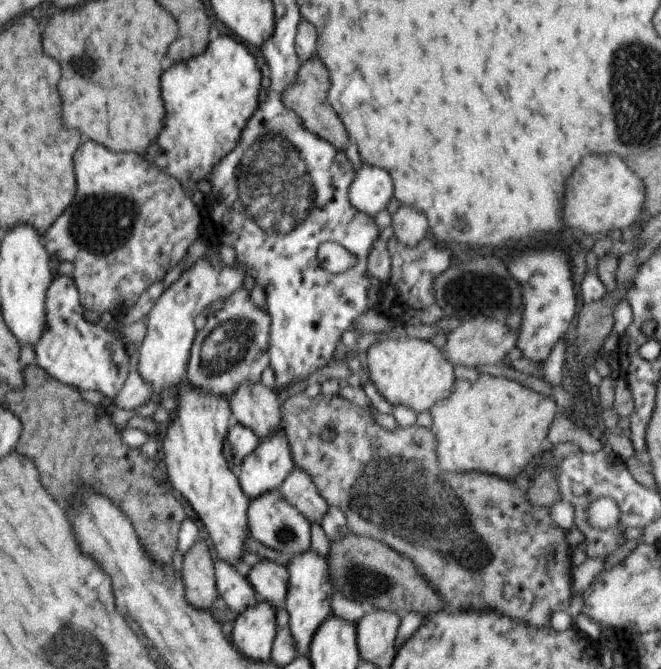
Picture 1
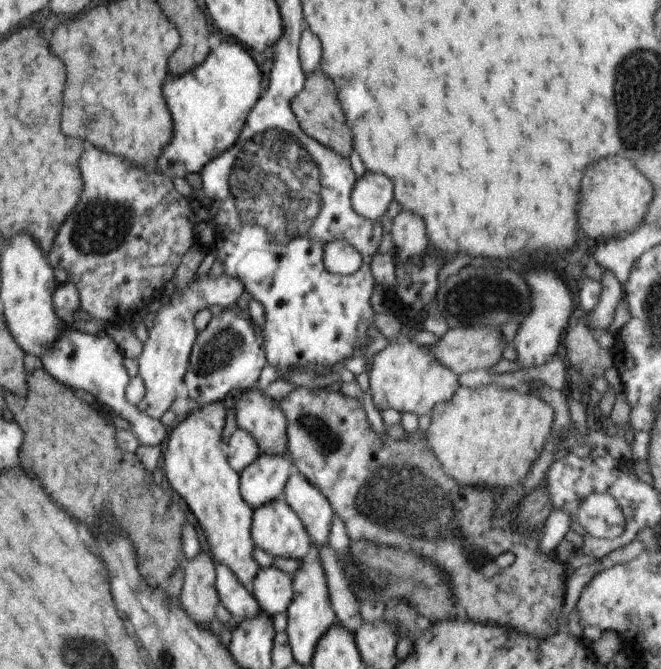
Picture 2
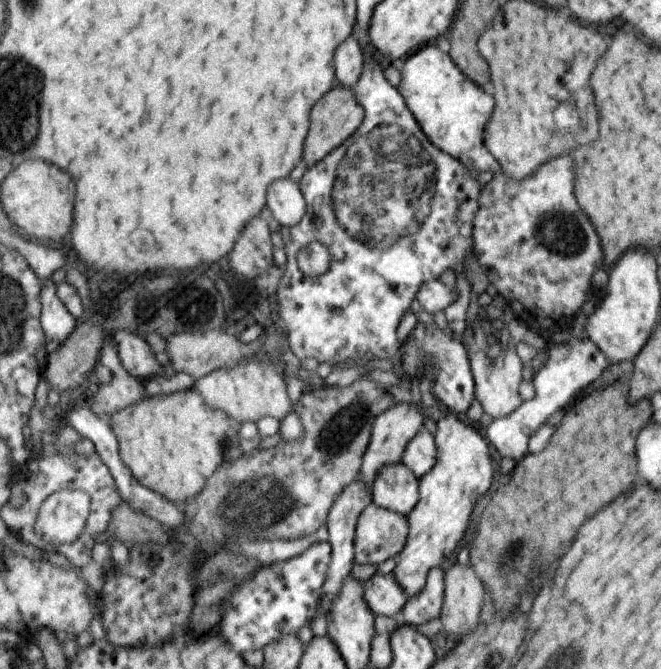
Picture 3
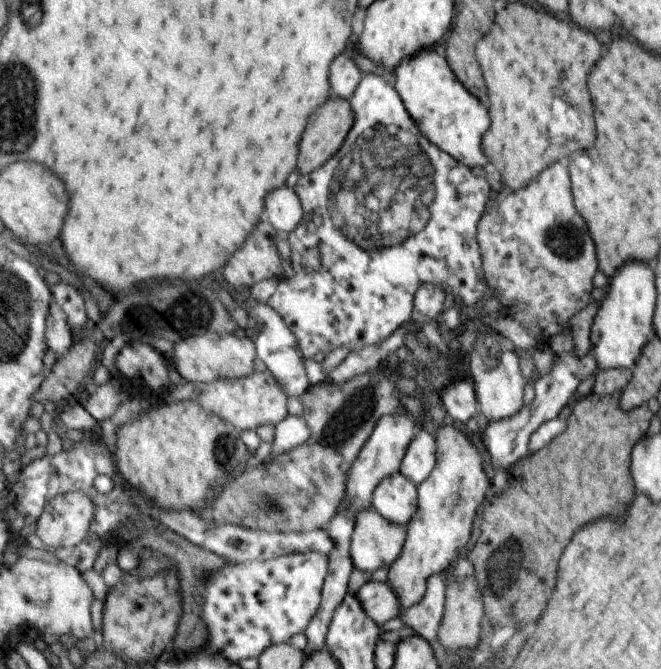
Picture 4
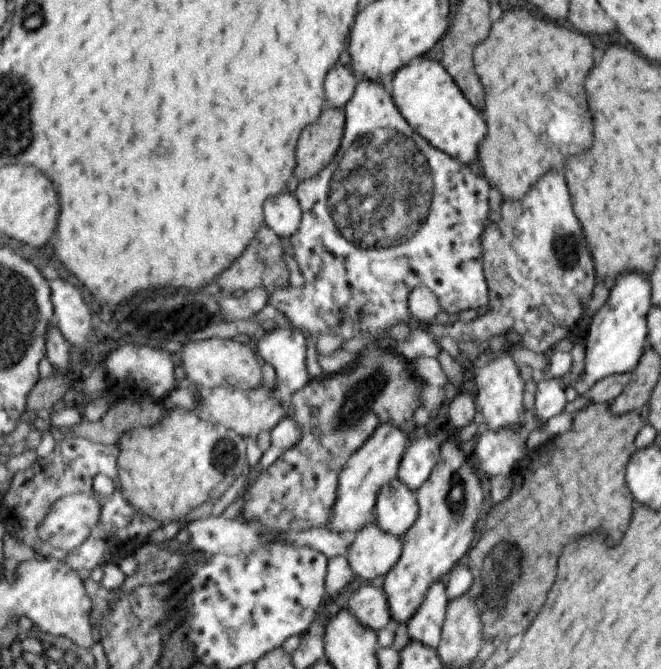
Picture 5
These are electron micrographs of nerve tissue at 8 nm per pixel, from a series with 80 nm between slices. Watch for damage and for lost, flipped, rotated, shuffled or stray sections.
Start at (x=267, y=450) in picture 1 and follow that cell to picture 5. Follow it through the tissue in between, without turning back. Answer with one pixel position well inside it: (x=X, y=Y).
(x=397, y=510)

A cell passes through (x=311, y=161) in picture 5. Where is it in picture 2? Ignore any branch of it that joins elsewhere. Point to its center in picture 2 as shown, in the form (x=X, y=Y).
(x=314, y=109)

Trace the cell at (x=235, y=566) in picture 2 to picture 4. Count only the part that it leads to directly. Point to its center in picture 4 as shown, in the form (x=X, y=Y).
(x=448, y=501)

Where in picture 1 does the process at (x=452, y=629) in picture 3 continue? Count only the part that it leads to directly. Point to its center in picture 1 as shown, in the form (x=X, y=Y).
(x=197, y=578)

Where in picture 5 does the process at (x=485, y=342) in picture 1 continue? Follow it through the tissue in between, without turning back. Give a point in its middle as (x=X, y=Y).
(x=214, y=362)

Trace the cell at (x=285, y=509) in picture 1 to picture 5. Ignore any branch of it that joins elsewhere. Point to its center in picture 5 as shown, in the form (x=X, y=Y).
(x=374, y=552)

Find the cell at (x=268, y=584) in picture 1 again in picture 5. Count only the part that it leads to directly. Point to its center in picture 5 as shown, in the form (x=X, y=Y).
(x=371, y=604)

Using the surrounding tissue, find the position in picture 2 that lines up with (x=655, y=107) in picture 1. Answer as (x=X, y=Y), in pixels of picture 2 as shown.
(x=655, y=107)

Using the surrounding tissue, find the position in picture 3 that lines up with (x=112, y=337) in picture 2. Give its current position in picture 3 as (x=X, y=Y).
(x=548, y=337)

